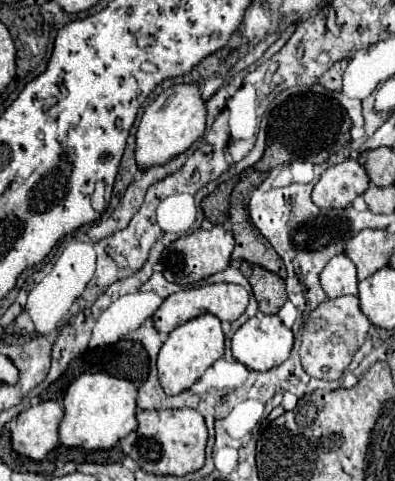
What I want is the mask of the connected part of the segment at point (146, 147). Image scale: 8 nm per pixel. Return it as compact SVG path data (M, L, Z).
M187 83L175 85L163 91L145 109L135 139L135 161L143 169L165 165L177 155L185 153L203 133L205 133L205 101L201 99L199 87Z

